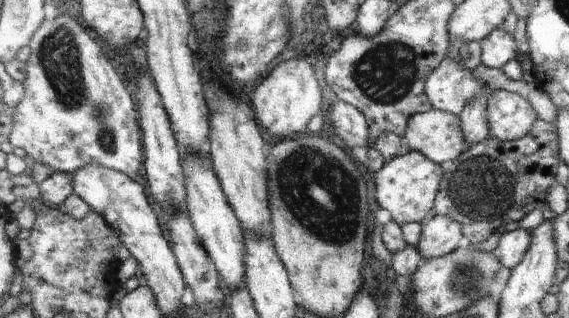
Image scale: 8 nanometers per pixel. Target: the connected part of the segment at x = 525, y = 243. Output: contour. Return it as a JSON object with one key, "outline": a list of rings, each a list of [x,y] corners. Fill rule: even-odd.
{"outline":[[[516,228],[503,233],[494,250],[504,267],[510,271],[522,264],[534,242],[532,229]]]}

